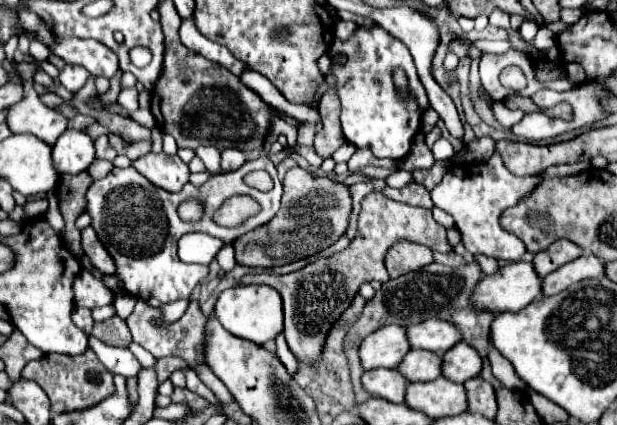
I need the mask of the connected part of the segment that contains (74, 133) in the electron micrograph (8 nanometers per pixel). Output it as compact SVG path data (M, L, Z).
M66 130L52 146L52 166L58 174L80 174L94 158L94 142L80 130Z

